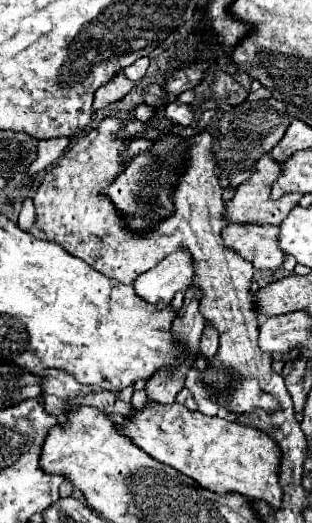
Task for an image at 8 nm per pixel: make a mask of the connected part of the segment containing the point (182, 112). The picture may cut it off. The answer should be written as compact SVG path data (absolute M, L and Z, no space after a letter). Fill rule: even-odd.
M173 102L165 108L165 114L169 120L173 120L175 124L179 126L191 126L193 120L195 120L195 112L189 104L183 104L183 102Z

